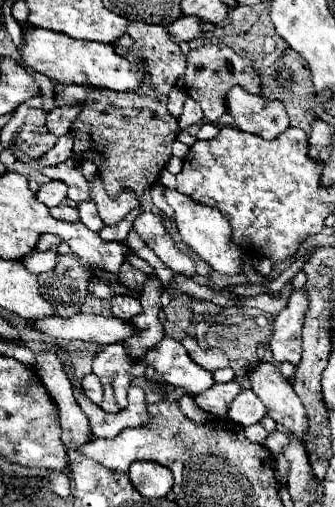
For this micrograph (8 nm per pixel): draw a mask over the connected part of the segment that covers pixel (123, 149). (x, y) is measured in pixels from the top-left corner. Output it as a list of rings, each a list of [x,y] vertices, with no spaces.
[[[131,22],[129,34],[115,42],[117,52],[125,54],[131,62],[145,60],[149,74],[145,82],[131,92],[113,92],[105,88],[85,90],[83,86],[67,86],[61,94],[55,94],[55,106],[83,102],[83,110],[73,122],[71,136],[75,140],[73,150],[83,152],[85,160],[91,160],[99,168],[99,176],[105,182],[109,194],[117,194],[121,188],[131,188],[139,198],[151,188],[163,168],[167,166],[171,146],[175,142],[177,122],[167,112],[167,98],[175,86],[177,76],[185,72],[185,56],[181,48],[169,40],[165,26],[153,26],[145,22]]]

